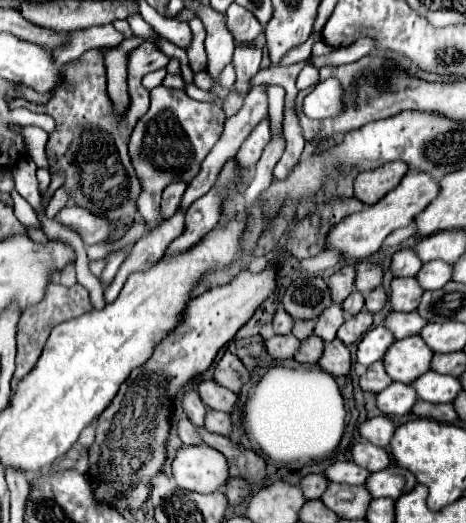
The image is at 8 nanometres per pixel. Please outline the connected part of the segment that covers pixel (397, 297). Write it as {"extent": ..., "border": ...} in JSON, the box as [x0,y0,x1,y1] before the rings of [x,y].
{"extent":[389,278,423,312],"border":[[[393,278],[391,280],[391,296],[389,302],[397,312],[413,312],[419,306],[419,298],[423,288],[415,278]]]}

